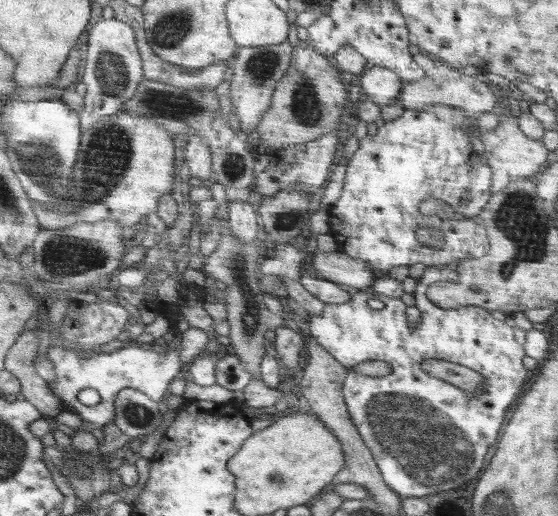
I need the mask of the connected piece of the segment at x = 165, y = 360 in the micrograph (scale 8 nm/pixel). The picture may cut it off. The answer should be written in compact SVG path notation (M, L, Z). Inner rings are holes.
M43 342L42 350L43 349L45 349L45 351L42 351L42 353L53 362L53 367L54 367L54 370L56 373L56 378L54 378L54 382L48 383L48 389L50 389L61 400L62 410L66 410L65 404L68 404L68 406L70 406L70 408L74 408L74 410L76 410L77 415L81 419L87 420L88 422L91 422L94 425L100 424L102 426L106 426L107 424L110 424L111 422L113 422L113 420L114 420L114 396L116 396L116 394L118 394L118 390L122 390L124 388L134 388L136 390L139 390L140 392L143 392L144 394L146 394L146 396L149 396L154 402L159 403L161 405L161 407L163 407L162 400L164 400L164 396L166 396L166 390L168 390L168 386L170 386L170 382L172 382L172 380L174 380L174 376L176 376L176 374L178 374L178 372L182 372L180 370L180 366L182 366L182 362L180 362L180 360L178 360L178 352L176 352L176 349L174 349L174 350L172 349L171 351L168 351L166 354L162 354L162 353L157 353L156 351L151 349L150 347L138 348L138 344L131 343L131 344L126 345L126 347L114 350L113 352L100 353L100 354L92 355L91 357L81 357L80 355L77 355L74 351L72 351L72 350L67 351L66 349L63 349L61 346L55 346L52 348L44 347L44 342ZM84 389L96 390L96 392L98 392L98 394L100 394L100 402L98 404L96 404L95 406L86 406L86 405L80 403L80 401L78 401L78 397L76 397L76 396L78 396L78 392L80 392L80 390L84 390Z

